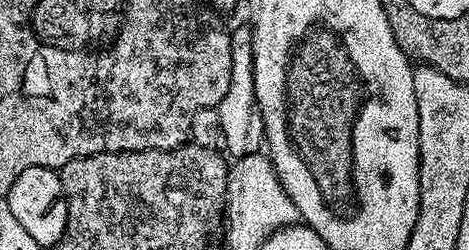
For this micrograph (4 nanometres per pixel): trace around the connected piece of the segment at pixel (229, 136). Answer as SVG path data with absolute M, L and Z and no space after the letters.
M249 23L231 29L231 80L226 95L216 107L218 126L228 150L227 155L238 159L254 154L264 146L264 121L258 108L253 80L253 34Z

